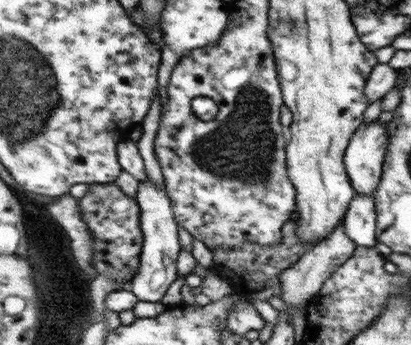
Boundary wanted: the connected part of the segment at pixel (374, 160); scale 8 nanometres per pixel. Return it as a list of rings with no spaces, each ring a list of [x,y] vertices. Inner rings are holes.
[[[372,121],[358,127],[343,158],[351,185],[357,194],[373,196],[381,181],[388,144],[388,123]]]

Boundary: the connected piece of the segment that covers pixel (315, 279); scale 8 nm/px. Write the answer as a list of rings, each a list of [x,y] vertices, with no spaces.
[[[341,222],[326,238],[318,240],[314,246],[304,253],[293,265],[286,270],[278,273],[279,283],[281,284],[281,293],[279,297],[289,306],[300,310],[304,304],[320,292],[321,286],[330,275],[342,266],[352,254],[354,254],[357,244],[354,244],[346,236],[343,222]]]

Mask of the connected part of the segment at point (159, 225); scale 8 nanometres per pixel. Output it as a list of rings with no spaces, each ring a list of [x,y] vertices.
[[[149,178],[139,184],[136,201],[140,207],[140,224],[143,234],[140,264],[133,279],[121,289],[137,296],[140,305],[160,301],[177,277],[176,261],[181,251],[178,242],[178,223],[174,218],[170,197],[165,188],[158,188]]]

